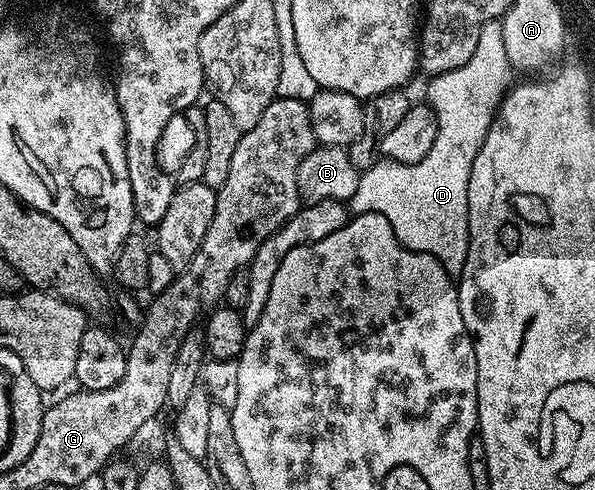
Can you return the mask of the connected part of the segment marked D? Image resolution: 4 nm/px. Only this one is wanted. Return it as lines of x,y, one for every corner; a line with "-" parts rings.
500,21
486,23
478,34
478,47
474,47
474,55
462,63
454,71
440,73
427,83
427,104
431,105
436,116
436,134
434,147
416,165
403,165
397,161
377,159
374,167
363,170
358,179
358,191
354,191
350,202
353,214
377,213
390,219
390,227
394,227
394,235
407,249
413,249
426,255
434,255
442,263
444,270
452,278
459,278
468,254
468,180
474,163
474,155
478,155
478,147
486,139
488,129
492,126
492,118
500,108
500,101
509,88
508,73
510,66
506,55
506,43
502,43

